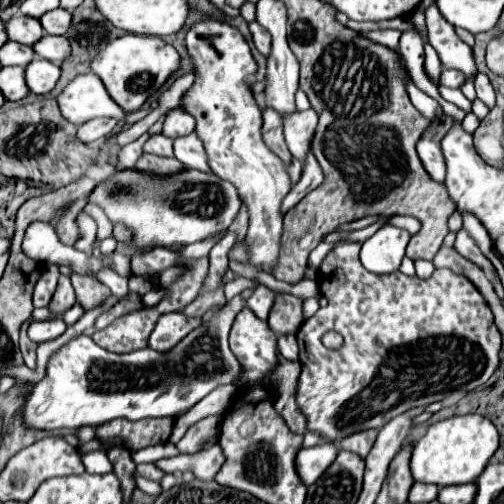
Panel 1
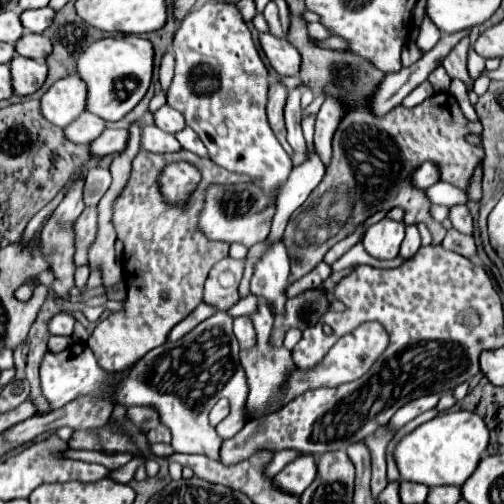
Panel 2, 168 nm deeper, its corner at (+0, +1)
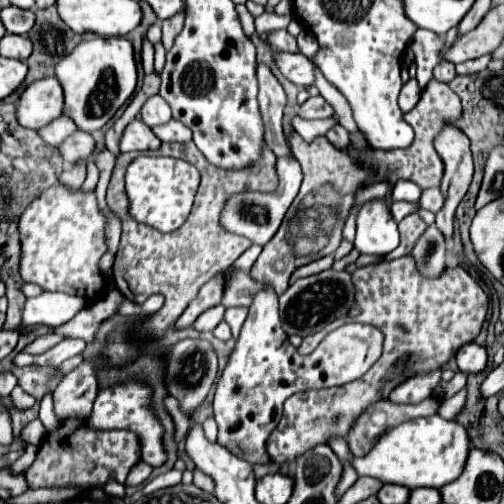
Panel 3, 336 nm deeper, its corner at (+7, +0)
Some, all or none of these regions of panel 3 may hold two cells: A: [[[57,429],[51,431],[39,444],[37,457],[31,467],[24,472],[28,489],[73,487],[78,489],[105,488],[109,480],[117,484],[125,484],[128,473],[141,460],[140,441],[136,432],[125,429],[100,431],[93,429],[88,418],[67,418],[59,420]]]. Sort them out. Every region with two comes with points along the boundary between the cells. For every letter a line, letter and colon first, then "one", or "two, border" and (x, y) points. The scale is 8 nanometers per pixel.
A: one

